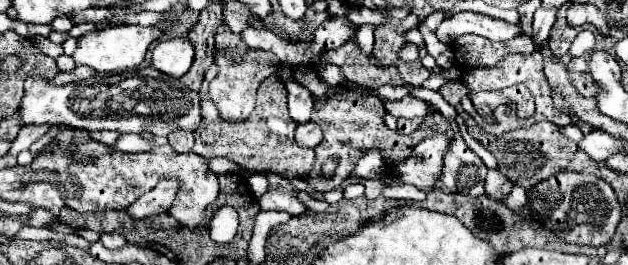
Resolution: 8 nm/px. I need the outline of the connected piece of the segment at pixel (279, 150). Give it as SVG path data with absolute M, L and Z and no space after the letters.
M269 77L261 83L261 87L257 91L255 111L251 113L249 119L245 119L241 123L229 123L219 117L217 107L213 105L213 101L209 101L209 81L207 79L203 81L199 93L201 93L203 121L195 131L195 145L193 145L195 153L199 153L207 159L227 157L227 159L235 161L239 167L257 169L257 171L265 169L265 171L279 173L281 177L287 177L287 179L299 179L309 173L309 169L315 163L315 151L299 147L295 143L293 133L295 133L297 123L293 119L289 119L287 89L277 77Z

